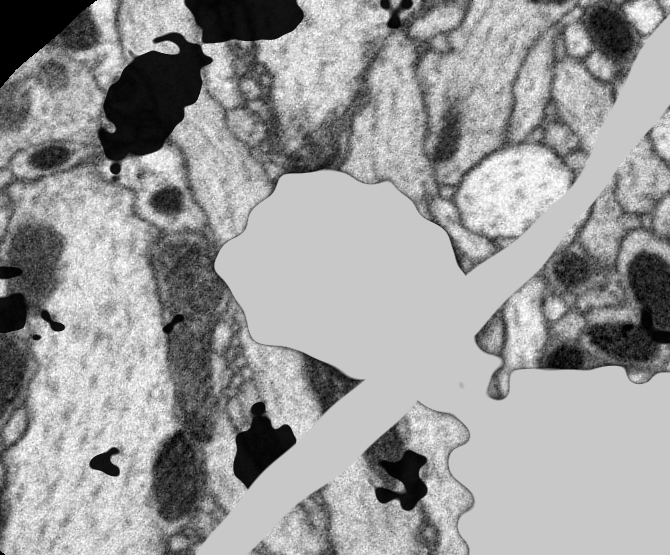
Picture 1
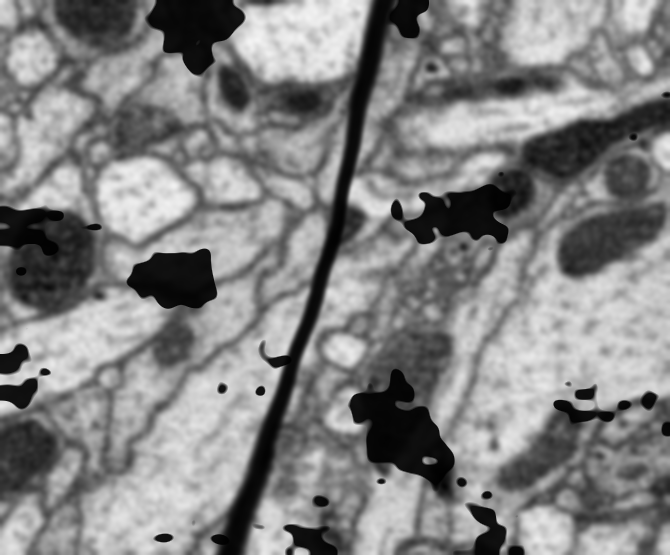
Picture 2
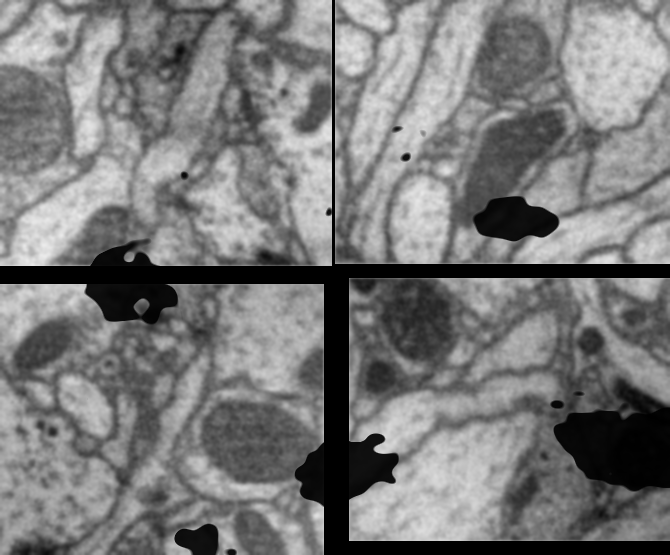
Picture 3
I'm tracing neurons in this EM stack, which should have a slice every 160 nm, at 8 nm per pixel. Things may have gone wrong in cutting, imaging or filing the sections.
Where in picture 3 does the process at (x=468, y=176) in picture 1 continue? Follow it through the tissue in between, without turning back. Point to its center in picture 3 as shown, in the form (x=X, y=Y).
(x=422, y=215)

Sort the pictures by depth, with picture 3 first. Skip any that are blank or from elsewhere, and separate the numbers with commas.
3, 2, 1

